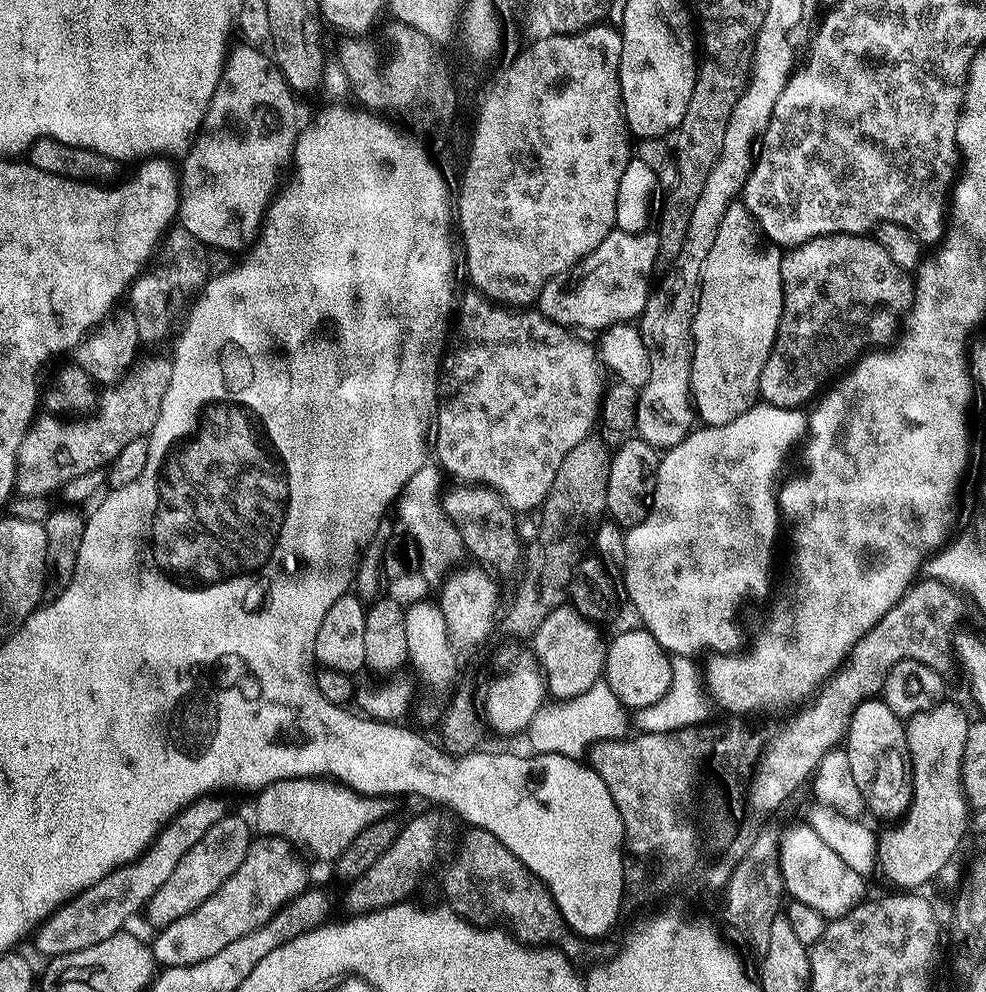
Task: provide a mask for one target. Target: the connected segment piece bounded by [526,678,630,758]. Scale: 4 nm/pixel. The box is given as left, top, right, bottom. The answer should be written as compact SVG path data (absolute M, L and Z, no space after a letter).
M603 678L596 680L594 686L590 686L590 690L561 703L559 707L549 720L537 718L528 728L526 737L532 743L533 753L545 752L580 758L583 757L583 752L591 753L597 746L603 746L611 740L625 739L629 735L629 709L625 708L614 694L614 690L610 690L607 680Z

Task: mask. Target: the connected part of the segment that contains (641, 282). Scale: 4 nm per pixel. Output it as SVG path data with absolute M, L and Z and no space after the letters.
M614 228L598 246L581 260L569 275L570 284L561 277L551 279L540 291L539 311L569 330L596 328L635 321L648 301L652 284L648 280L659 259L659 235L650 230L626 233Z

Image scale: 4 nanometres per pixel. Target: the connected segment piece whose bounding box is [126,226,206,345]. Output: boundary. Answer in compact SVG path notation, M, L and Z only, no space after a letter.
M176 226L163 237L158 251L153 255L144 271L137 276L127 293L127 303L134 314L138 334L145 345L156 344L171 337L172 323L185 315L186 309L193 303L194 297L206 283L204 268L196 257L194 241L183 228Z

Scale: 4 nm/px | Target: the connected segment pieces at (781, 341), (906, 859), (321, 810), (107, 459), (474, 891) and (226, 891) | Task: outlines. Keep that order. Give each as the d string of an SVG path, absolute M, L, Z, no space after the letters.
M867 235L819 236L791 249L781 259L784 305L782 318L778 322L778 334L760 379L759 399L763 403L772 404L775 408L803 409L807 400L815 401L825 386L847 373L869 350L883 349L893 343L891 340L895 336L897 339L912 310L914 287L904 277L907 276L905 269L892 261L892 255L875 239L868 239L872 238Z
M942 702L930 710L922 710L922 714L914 714L906 720L904 740L908 744L906 759L910 765L912 802L902 819L888 826L881 836L879 833L874 844L874 860L878 865L878 872L880 868L881 874L896 890L920 890L923 889L920 888L923 884L930 883L951 862L952 855L959 850L960 843L964 840L964 831L968 828L970 809L968 799L964 797L960 771L970 717L958 705L948 703Z
M316 778L275 780L273 784L267 784L265 788L259 789L257 796L260 797L256 800L256 824L254 820L254 828L259 835L260 832L264 835L261 837L280 838L276 836L285 836L289 840L289 842L287 841L289 845L297 844L298 847L305 848L310 855L317 856L320 860L328 860L328 862L335 862L354 842L354 838L358 838L358 834L367 824L381 820L386 814L383 799L361 798L359 795L349 794L331 783L321 782Z
M168 358L156 360L152 365L138 365L113 392L105 398L103 396L94 414L87 417L89 420L86 426L63 424L55 420L52 414L37 415L20 443L16 460L24 460L24 452L28 452L28 456L44 456L44 460L72 460L72 472L81 474L86 474L84 468L94 470L92 464L99 468L110 465L127 443L145 438L152 431L171 373L172 362Z
M479 830L469 831L464 840L460 858L444 872L444 896L448 899L447 907L455 912L461 920L483 930L493 926L503 926L510 933L512 939L525 946L555 945L556 935L562 929L560 911L548 893L547 888L524 867L520 860L514 858L492 837L489 832Z
M276 842L260 843L249 848L242 866L196 912L178 918L178 922L170 922L155 933L156 941L151 941L150 949L157 965L173 968L213 957L218 950L230 946L230 942L242 938L242 934L258 930L282 905L309 887L307 874L287 852L287 847L279 848Z

